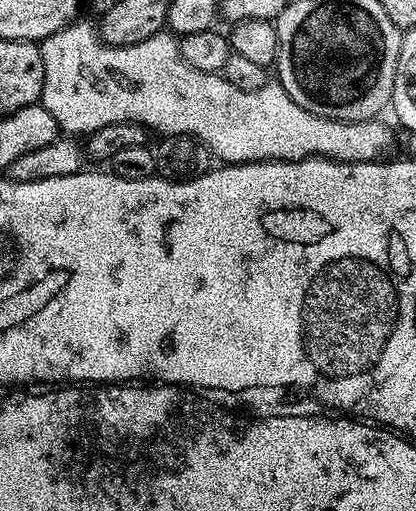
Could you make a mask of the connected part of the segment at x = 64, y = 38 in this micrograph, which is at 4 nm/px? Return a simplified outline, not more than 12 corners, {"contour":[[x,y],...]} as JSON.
{"contour":[[76,19],[39,42],[68,135],[130,121],[213,158],[374,161],[383,120],[278,83],[238,91],[168,31],[114,47]]}

